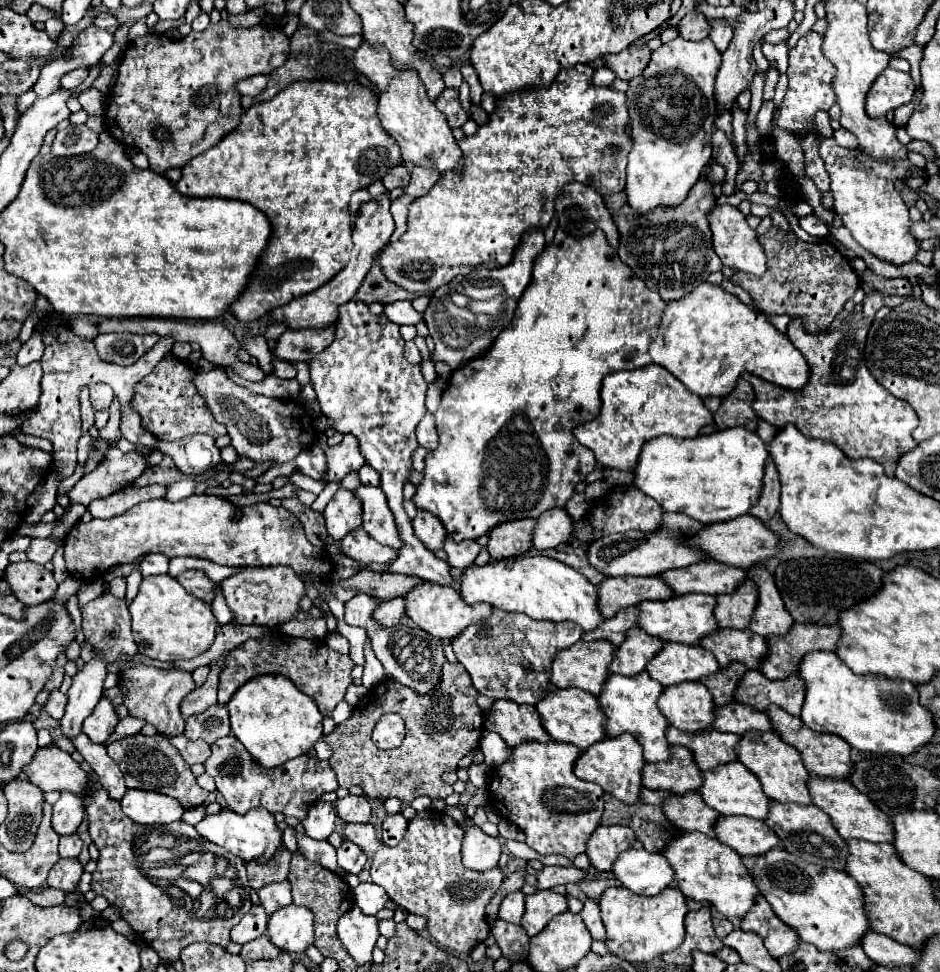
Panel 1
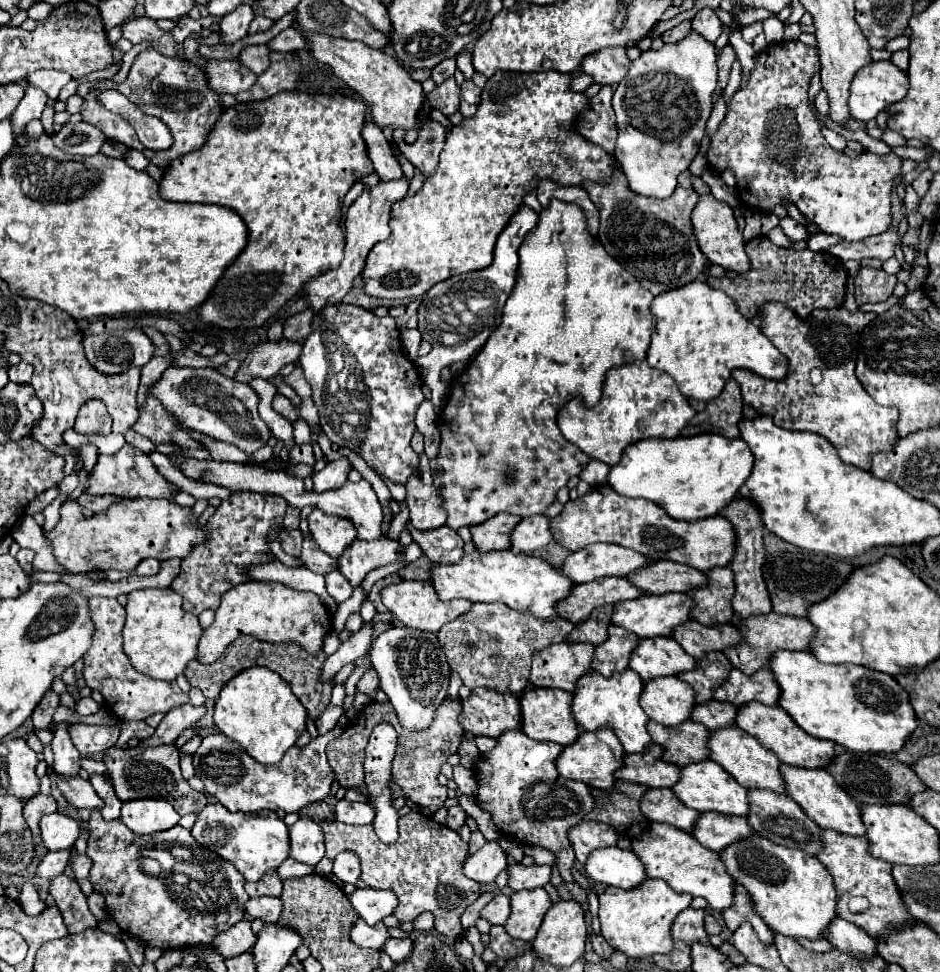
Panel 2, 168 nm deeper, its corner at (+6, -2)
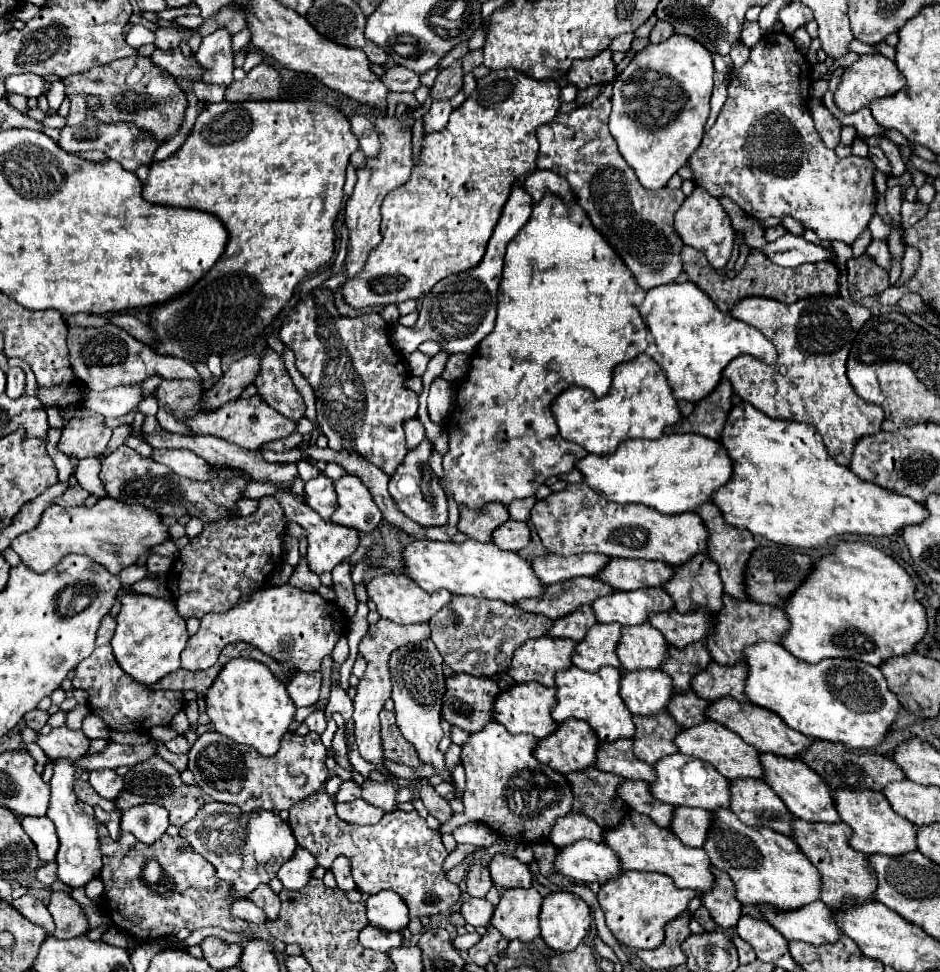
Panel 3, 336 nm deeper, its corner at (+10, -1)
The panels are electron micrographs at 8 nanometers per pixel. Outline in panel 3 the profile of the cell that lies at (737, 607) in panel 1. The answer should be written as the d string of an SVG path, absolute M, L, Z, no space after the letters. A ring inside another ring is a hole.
M696 556L696 560L678 566L670 584L664 584L664 590L672 596L676 610L682 614L694 612L694 608L718 614L724 606L720 572L708 556Z

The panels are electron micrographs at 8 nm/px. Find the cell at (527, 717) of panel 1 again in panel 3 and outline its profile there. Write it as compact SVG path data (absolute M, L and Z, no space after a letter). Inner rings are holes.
M454 674L446 680L446 694L442 698L442 718L452 726L458 726L466 732L480 732L486 724L494 722L494 700L502 690L492 678L476 678L470 674Z

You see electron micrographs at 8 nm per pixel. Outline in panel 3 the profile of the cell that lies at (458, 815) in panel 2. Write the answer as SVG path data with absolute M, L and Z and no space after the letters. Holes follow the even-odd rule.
M490 722L490 724L486 724L486 728L482 728L482 732L470 734L470 740L462 746L462 756L460 756L462 766L466 770L466 790L462 796L464 812L452 814L452 818L448 818L440 826L440 832L452 834L462 824L482 822L482 824L490 826L492 830L496 830L498 834L514 838L520 844L546 840L550 836L550 832L554 830L556 820L566 816L572 810L574 794L572 794L572 786L564 774L558 774L558 772L546 768L542 762L538 762L534 758L532 752L536 748L536 744L538 744L538 738L534 738L530 734L514 736L498 722Z

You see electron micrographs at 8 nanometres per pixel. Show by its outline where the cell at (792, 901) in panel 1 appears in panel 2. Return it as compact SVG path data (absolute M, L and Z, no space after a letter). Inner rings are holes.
M754 833L752 837L722 849L720 859L730 877L750 893L754 911L776 933L806 939L826 937L826 929L836 917L836 889L832 875L816 857L806 855L800 849L774 845L772 841L766 841L766 837Z

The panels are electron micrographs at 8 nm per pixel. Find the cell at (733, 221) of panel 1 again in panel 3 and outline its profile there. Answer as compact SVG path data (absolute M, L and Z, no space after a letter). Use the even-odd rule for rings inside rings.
M696 186L694 192L684 200L682 208L674 216L674 228L678 234L682 234L682 242L686 246L700 250L708 258L712 268L720 270L730 262L732 246L734 246L734 228L730 224L728 214L722 208L722 204L718 202L718 198L710 196L704 188Z

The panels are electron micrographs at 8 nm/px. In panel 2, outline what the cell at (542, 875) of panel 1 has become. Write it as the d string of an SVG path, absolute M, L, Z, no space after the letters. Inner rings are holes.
M512 863L508 865L508 885L512 891L522 891L522 889L536 889L544 887L550 881L550 867L548 865L522 865L522 863Z

